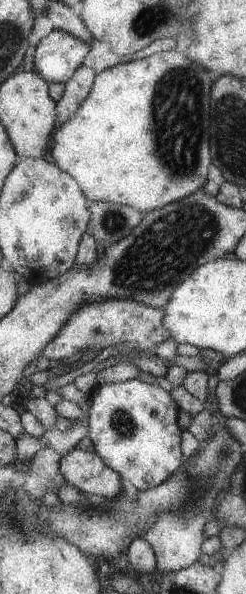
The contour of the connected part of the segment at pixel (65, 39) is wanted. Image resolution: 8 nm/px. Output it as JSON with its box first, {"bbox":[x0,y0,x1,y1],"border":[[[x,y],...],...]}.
{"bbox":[35,29,91,85],"border":[[[54,29],[38,44],[35,64],[41,78],[52,84],[67,85],[83,65],[91,46],[81,38]]]}

